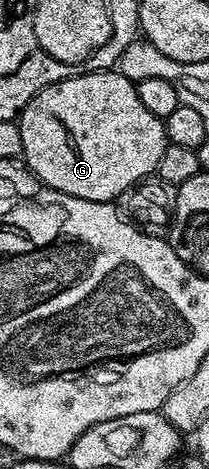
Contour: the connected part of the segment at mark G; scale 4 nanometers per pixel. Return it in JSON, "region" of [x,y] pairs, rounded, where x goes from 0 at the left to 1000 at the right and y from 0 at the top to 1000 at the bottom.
{"region":[[[555,147],[459,158],[354,156],[349,164],[206,188],[110,230],[91,254],[110,290],[110,345],[196,394],[397,426],[541,431],[608,401],[718,377],[780,333],[799,296],[789,262],[665,213],[651,181]]]}

